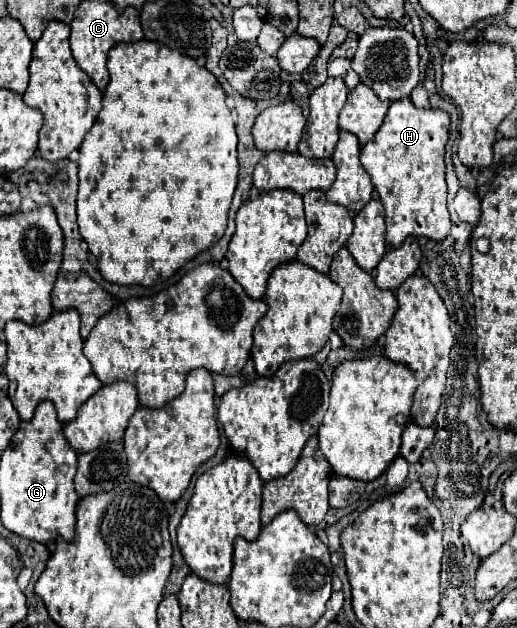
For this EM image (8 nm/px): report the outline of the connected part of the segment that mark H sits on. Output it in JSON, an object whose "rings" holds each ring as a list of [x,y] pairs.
{"rings":[[[409,98],[393,102],[379,132],[361,148],[361,164],[385,206],[387,244],[399,248],[407,238],[443,240],[451,230],[445,184],[445,144],[449,114],[433,108],[415,108]]]}

